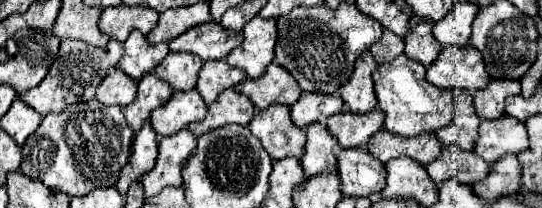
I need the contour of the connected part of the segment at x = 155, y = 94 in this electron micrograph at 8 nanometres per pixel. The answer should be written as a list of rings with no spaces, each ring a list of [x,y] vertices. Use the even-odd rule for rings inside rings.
[[[154,73],[144,75],[144,79],[138,81],[138,95],[134,103],[124,107],[124,117],[128,127],[132,127],[134,131],[140,131],[144,119],[148,119],[150,113],[156,107],[160,107],[160,103],[166,103],[166,99],[170,99],[172,93],[174,89],[168,87],[168,83],[158,79]]]

